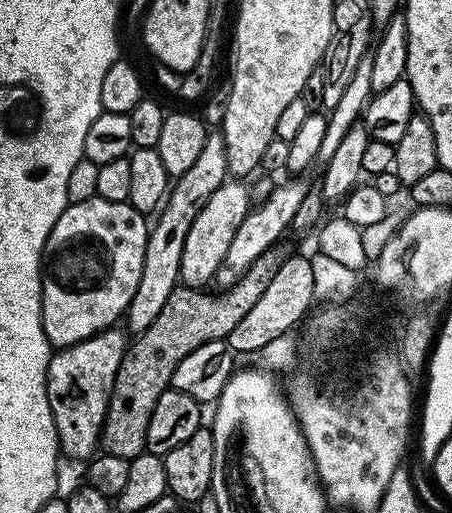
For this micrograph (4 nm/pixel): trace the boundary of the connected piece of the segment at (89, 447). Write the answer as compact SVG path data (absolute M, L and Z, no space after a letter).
M108 329L72 347L56 350L47 367L47 396L59 434L59 450L71 459L87 461L96 454L117 369L127 352L129 339L122 330Z

